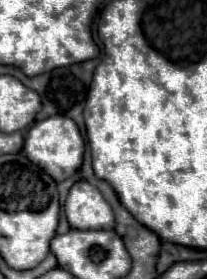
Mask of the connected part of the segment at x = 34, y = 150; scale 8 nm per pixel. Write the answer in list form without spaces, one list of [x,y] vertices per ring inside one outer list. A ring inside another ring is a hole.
[[[56,114],[54,118],[36,122],[28,130],[26,140],[24,140],[24,154],[26,154],[26,158],[30,158],[30,162],[34,162],[42,170],[46,170],[46,174],[50,174],[56,182],[62,182],[62,180],[70,178],[82,166],[84,138],[72,118]]]

